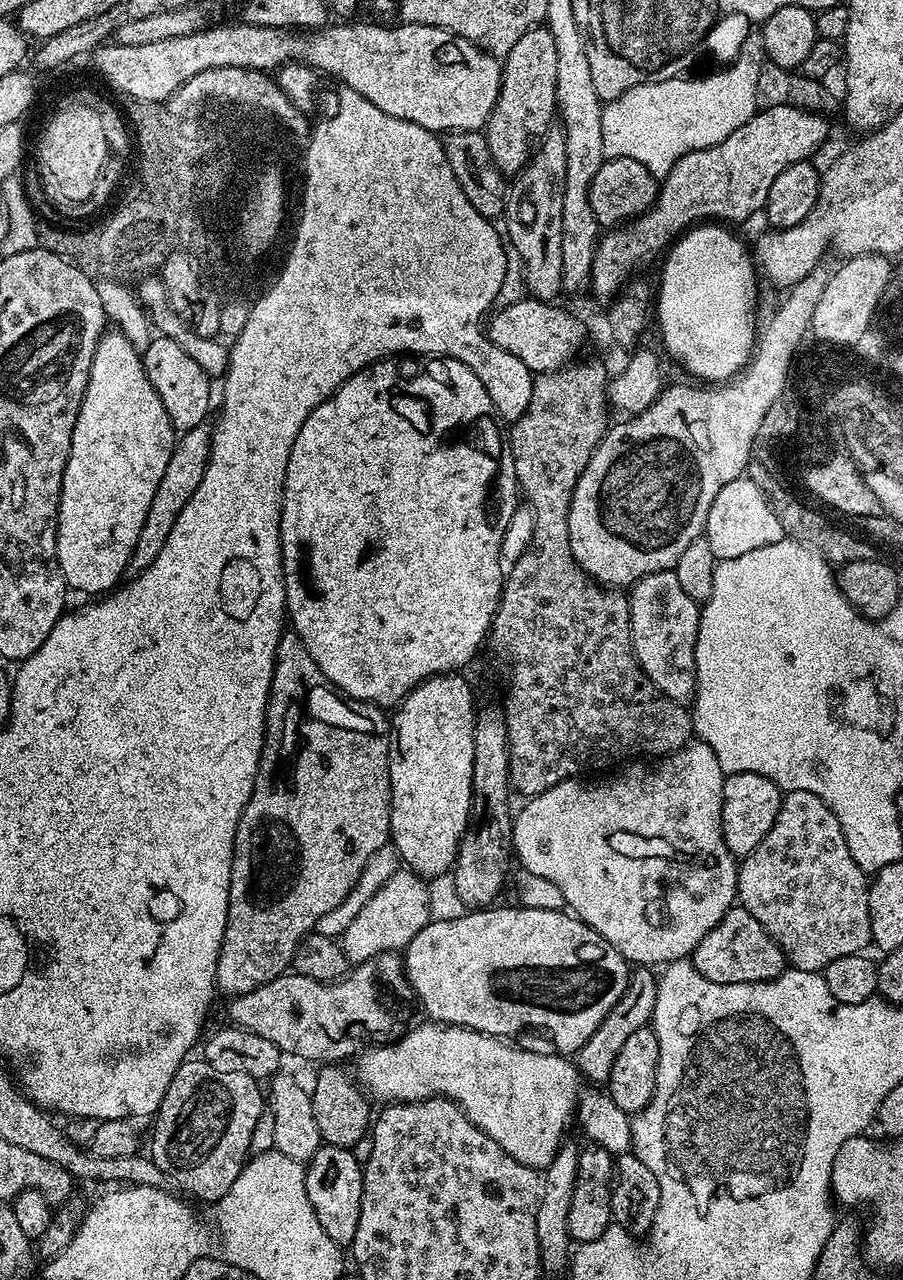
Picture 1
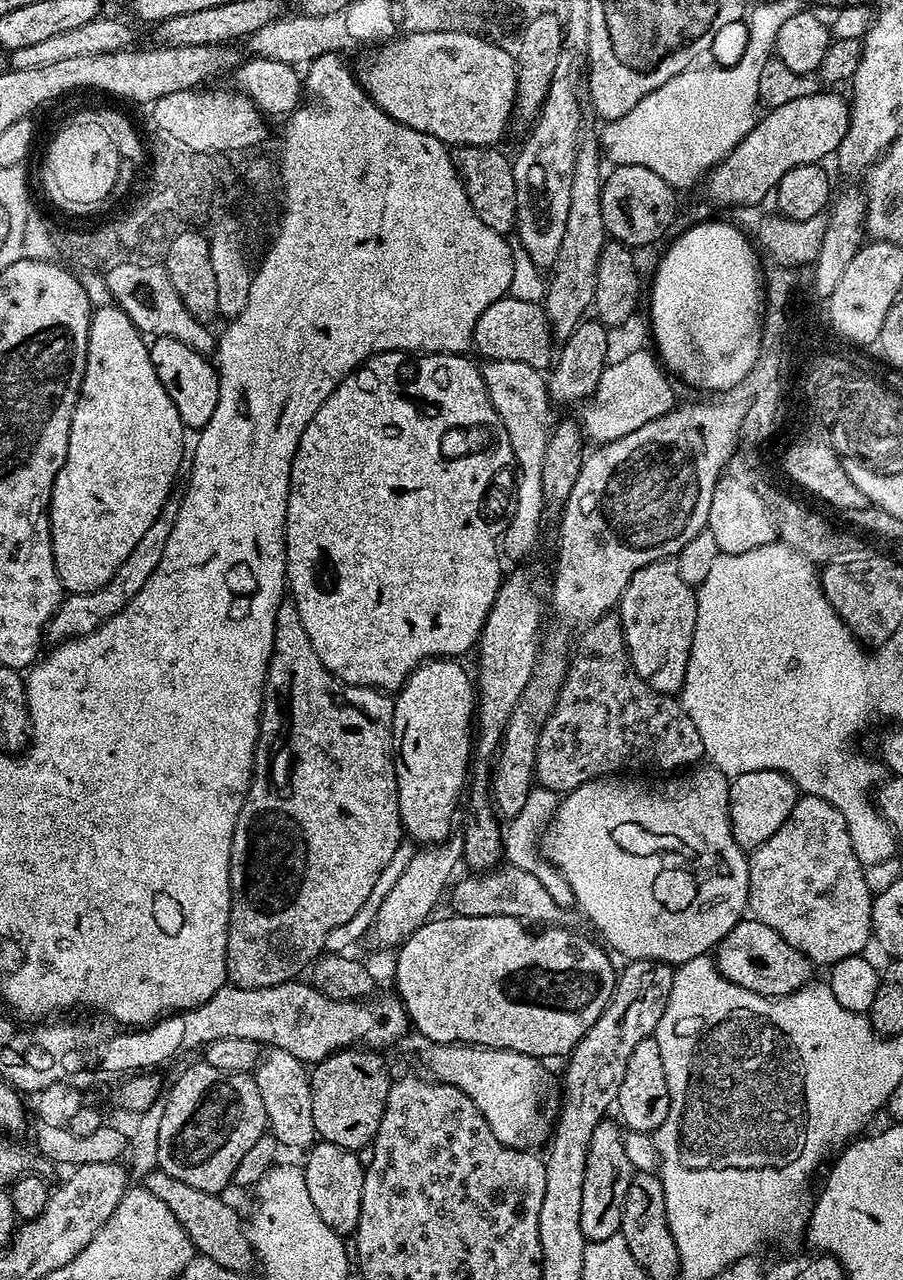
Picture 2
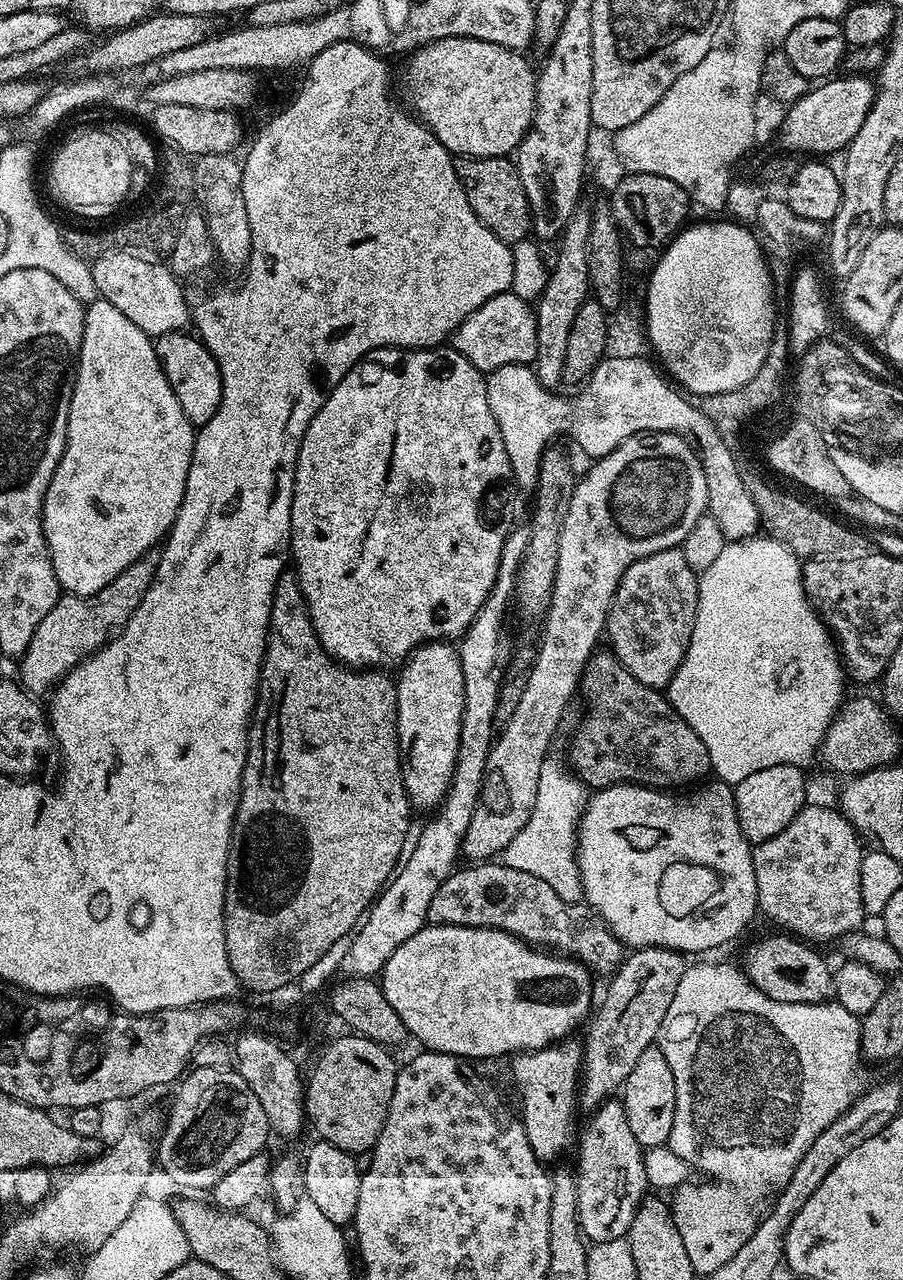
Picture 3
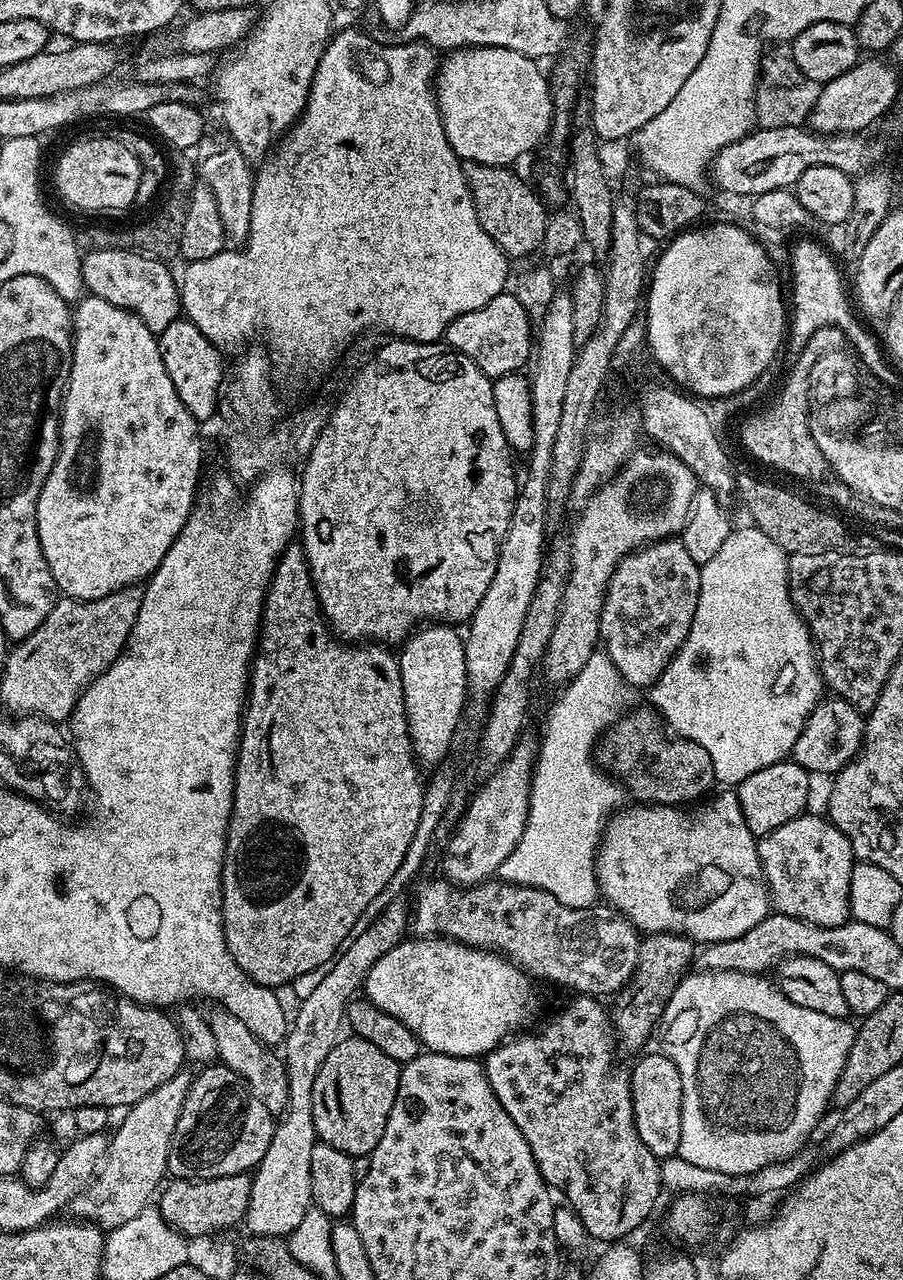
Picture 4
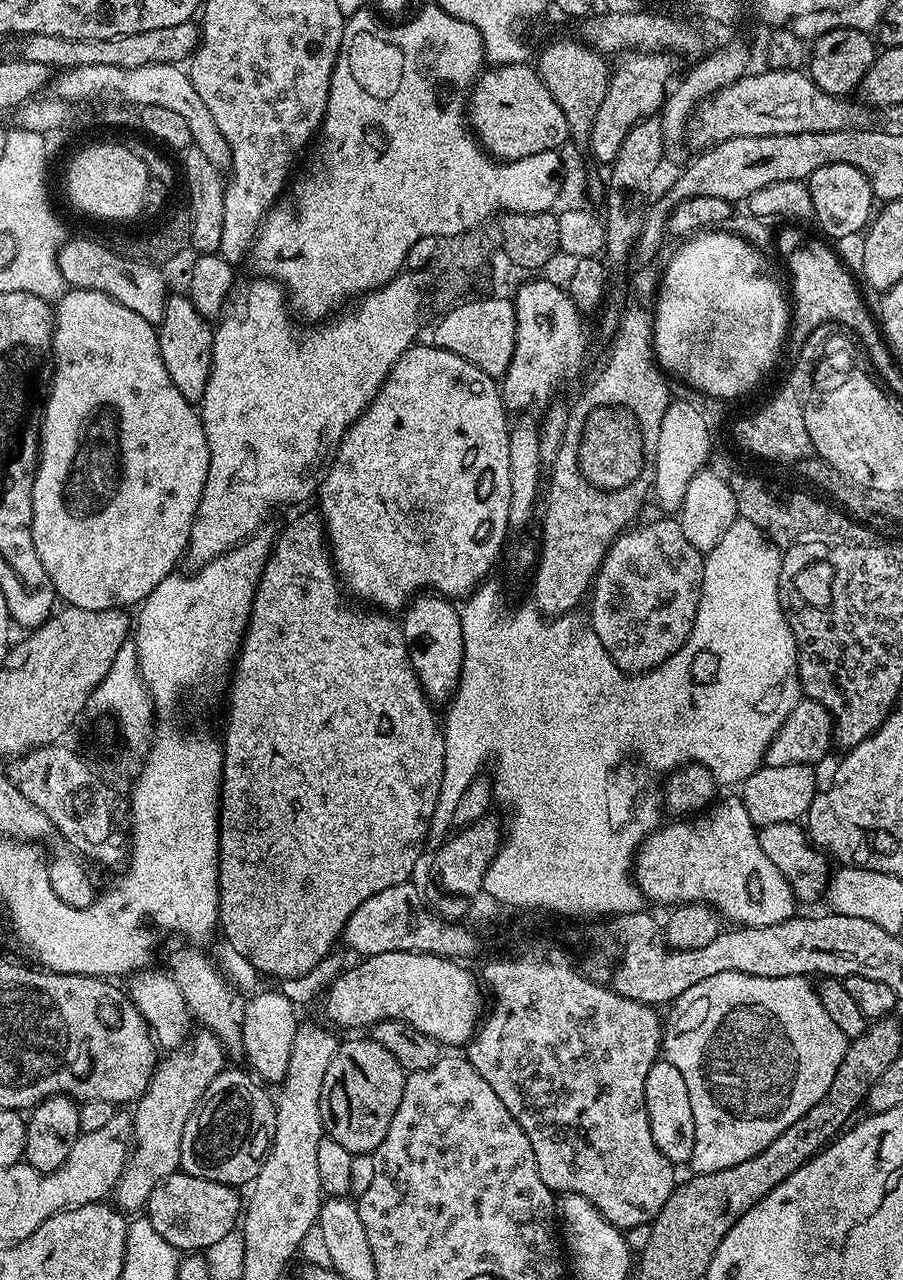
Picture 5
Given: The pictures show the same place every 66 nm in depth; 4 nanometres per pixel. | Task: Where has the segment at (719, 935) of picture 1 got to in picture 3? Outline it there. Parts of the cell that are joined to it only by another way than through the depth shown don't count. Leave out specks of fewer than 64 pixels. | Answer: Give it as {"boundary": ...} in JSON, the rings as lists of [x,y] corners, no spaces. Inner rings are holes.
{"boundary":[[[790,934],[776,935],[780,936],[768,936],[761,944],[745,950],[742,971],[749,984],[762,990],[766,998],[774,998],[774,1002],[823,1004],[831,1001],[833,965],[828,965],[811,943]]]}

